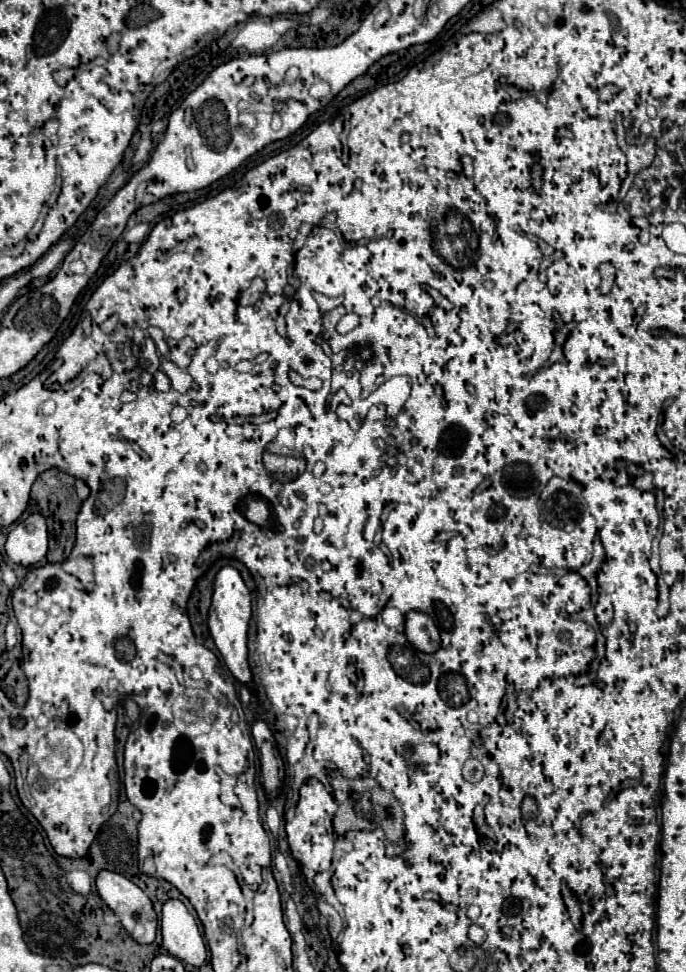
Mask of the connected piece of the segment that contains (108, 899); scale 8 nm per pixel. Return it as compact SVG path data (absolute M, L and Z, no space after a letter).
M101 871L97 875L99 897L119 917L123 929L137 943L149 945L157 937L157 913L151 899L123 875Z

